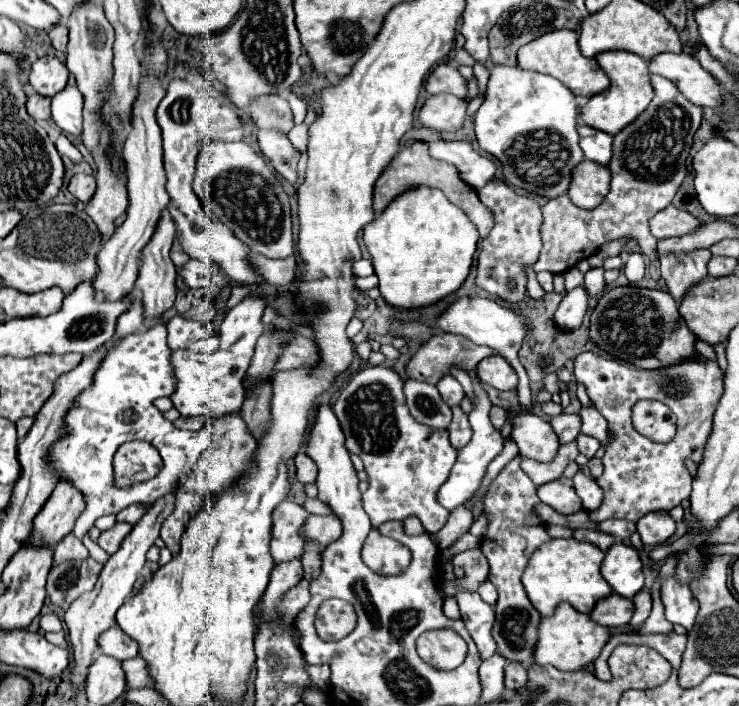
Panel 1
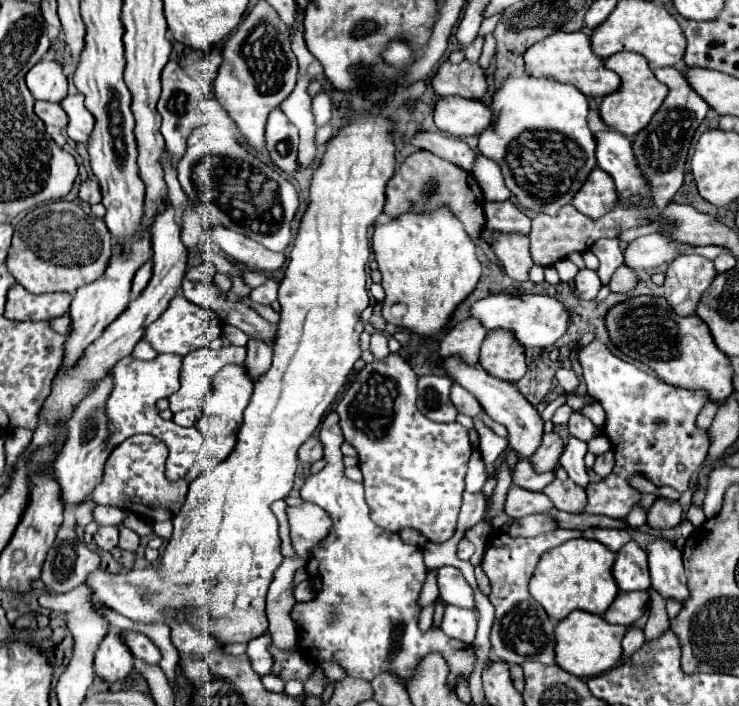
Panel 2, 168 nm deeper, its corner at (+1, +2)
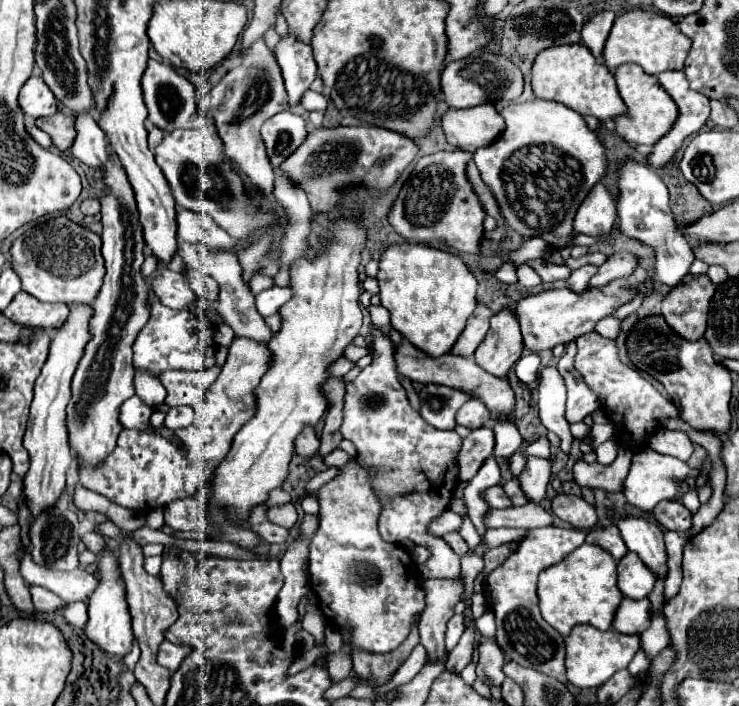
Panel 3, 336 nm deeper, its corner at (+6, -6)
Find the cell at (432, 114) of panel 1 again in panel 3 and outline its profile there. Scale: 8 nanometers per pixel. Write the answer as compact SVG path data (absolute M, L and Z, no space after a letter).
M481 104L465 110L451 108L441 122L447 142L467 152L489 146L505 128L503 116L495 110L493 104Z

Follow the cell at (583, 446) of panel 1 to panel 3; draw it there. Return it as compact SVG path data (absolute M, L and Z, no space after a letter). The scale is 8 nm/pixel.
M569 342L565 354L557 362L557 370L567 384L567 414L565 414L567 422L581 422L587 414L599 410L601 402L585 384L581 374L577 374L573 360L575 360L575 344Z

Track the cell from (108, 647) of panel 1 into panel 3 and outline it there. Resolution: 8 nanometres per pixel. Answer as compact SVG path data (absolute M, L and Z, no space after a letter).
M163 640L161 646L159 646L157 660L159 660L161 666L169 668L171 672L175 672L175 670L181 666L183 658L189 656L189 652L191 652L189 646L183 646L183 644L171 644L169 640Z

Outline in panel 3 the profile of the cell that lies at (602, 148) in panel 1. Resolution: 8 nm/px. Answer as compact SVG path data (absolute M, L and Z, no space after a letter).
M627 160L619 170L619 196L617 196L617 216L623 234L629 238L637 238L655 250L655 270L657 278L667 286L677 286L687 274L695 260L691 246L685 242L681 230L677 230L671 208L669 208L669 192L663 180L647 166Z

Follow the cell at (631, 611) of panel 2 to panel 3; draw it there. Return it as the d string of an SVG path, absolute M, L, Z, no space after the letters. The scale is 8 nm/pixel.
M625 598L617 610L613 628L621 634L641 634L651 622L651 602L647 598Z

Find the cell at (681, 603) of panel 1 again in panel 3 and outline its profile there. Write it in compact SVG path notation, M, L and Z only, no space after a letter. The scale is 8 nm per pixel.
M613 508L607 510L607 518L619 528L621 538L625 540L627 548L631 552L637 552L641 560L657 574L667 574L667 554L665 554L665 542L663 542L663 530L659 524L649 522L643 516L617 512Z

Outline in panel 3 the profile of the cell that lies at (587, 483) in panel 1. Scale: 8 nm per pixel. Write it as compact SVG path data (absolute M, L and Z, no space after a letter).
M555 368L539 372L539 418L541 424L561 438L561 450L569 454L573 436L565 422L565 382Z

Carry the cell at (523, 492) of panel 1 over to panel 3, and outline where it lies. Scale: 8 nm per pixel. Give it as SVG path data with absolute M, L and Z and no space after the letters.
M541 526L533 528L515 548L515 552L487 576L487 604L495 614L497 634L495 640L501 646L503 654L515 660L521 666L539 670L563 684L567 682L565 676L565 642L563 636L557 634L541 616L539 612L539 598L537 598L537 576L541 570L561 562L569 556L577 546L585 542L583 530L561 528L561 526Z

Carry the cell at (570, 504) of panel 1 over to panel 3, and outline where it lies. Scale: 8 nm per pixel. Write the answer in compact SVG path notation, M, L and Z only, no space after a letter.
M559 494L553 500L553 512L573 528L593 528L599 520L595 506L571 494Z

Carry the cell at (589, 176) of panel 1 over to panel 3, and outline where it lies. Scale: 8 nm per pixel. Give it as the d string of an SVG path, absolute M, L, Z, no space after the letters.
M597 184L587 194L581 210L577 210L573 226L577 232L587 236L607 236L613 228L615 218L617 210L613 206L613 196L603 184Z

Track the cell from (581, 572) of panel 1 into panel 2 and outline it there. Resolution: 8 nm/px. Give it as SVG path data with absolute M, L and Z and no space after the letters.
M568 540L558 548L542 554L528 584L530 594L542 604L546 614L558 622L566 618L566 614L570 614L572 610L584 610L602 616L618 596L618 586L612 578L614 558L616 554L596 540Z

